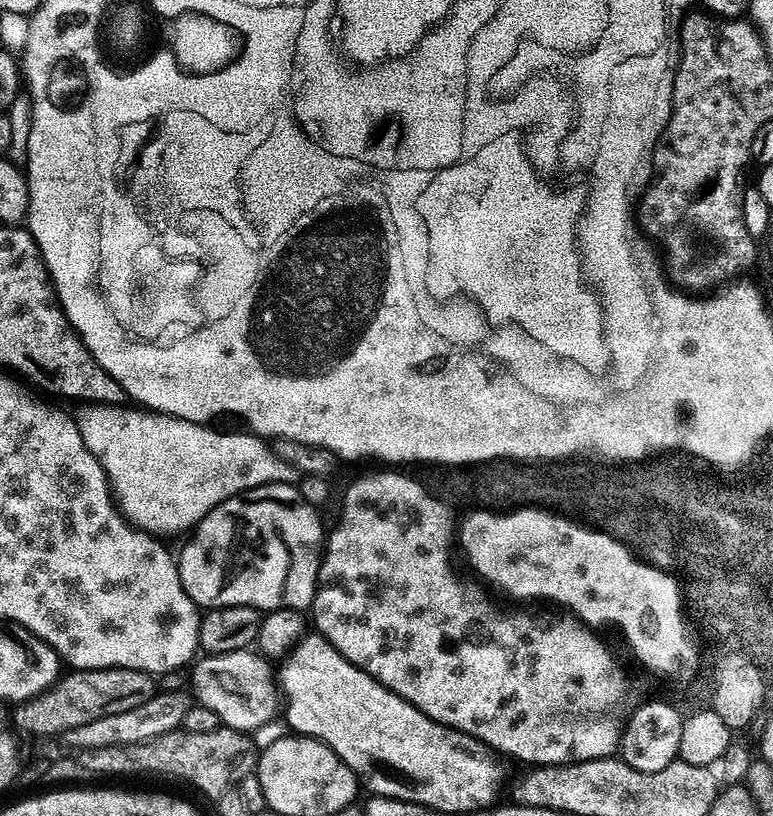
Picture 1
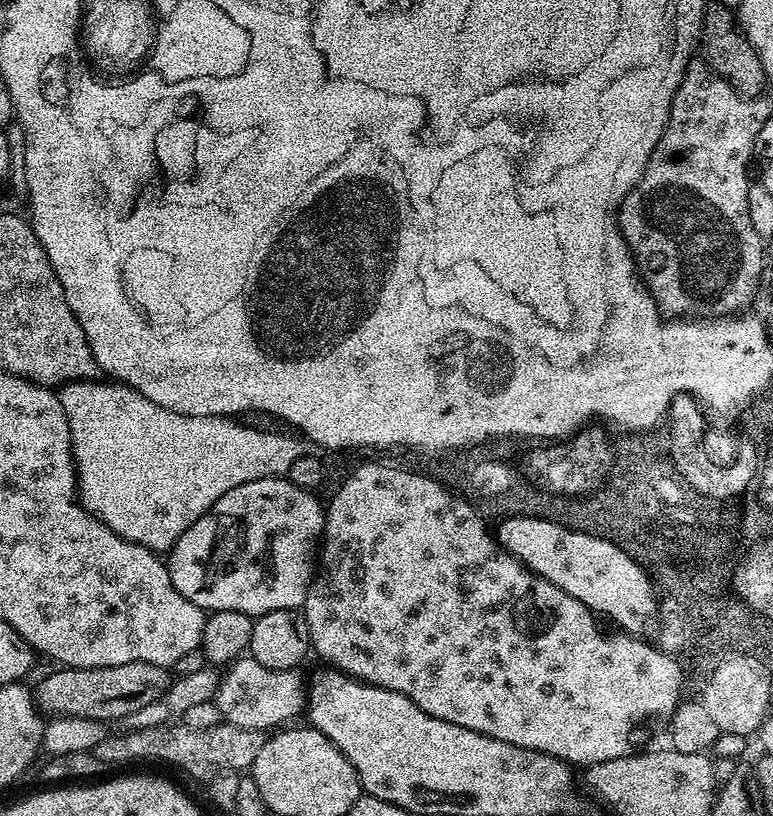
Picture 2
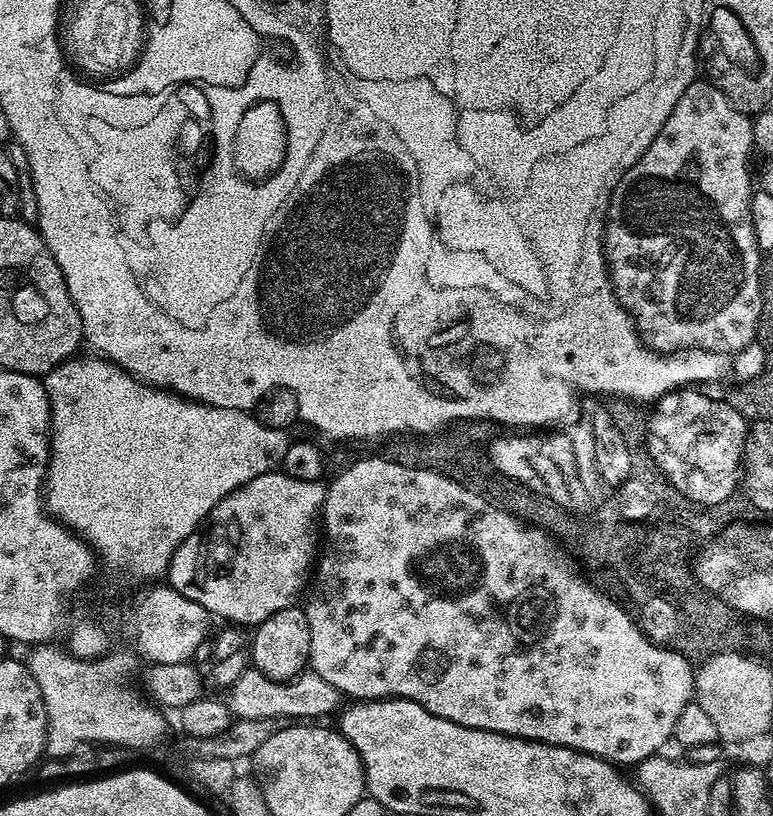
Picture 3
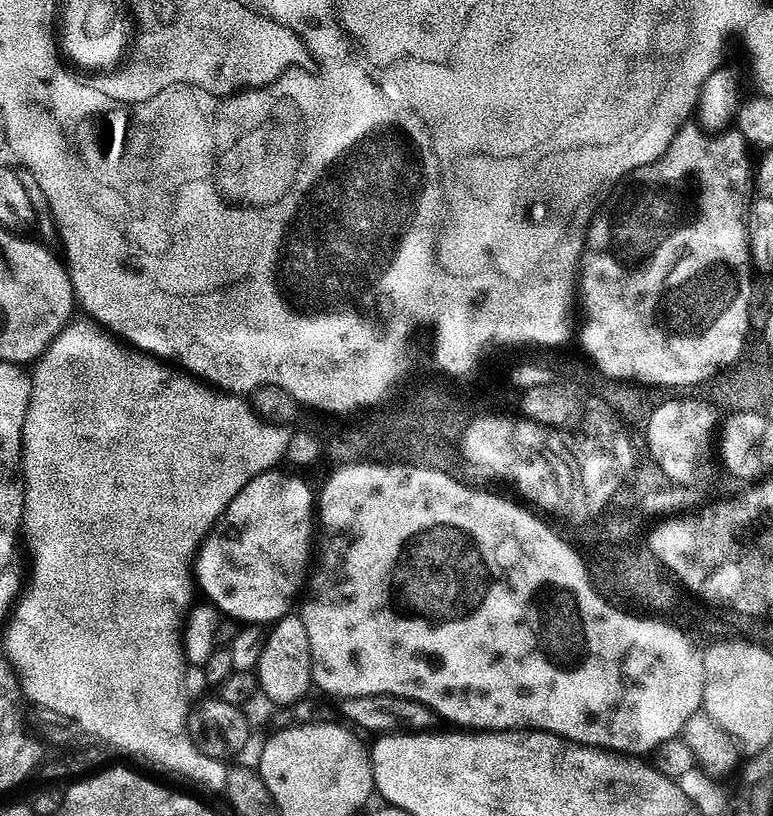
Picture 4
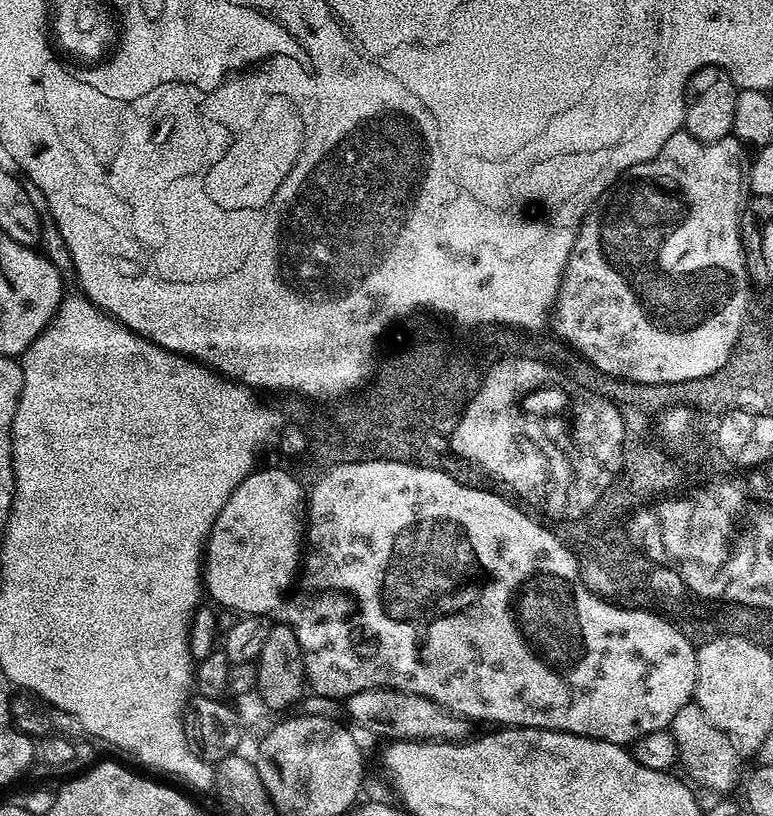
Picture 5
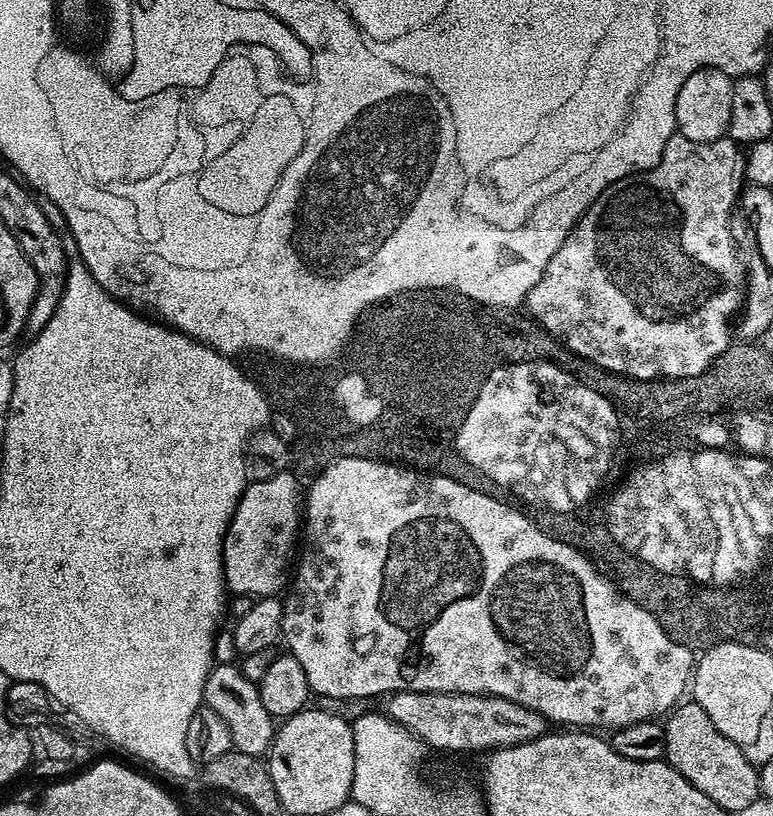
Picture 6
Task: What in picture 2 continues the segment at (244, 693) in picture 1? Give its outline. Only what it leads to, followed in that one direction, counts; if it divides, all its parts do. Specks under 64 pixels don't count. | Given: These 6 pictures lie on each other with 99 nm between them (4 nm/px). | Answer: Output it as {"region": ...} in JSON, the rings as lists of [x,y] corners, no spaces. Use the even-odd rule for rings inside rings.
{"region":[[[251,658],[234,659],[227,668],[228,672],[221,677],[215,701],[221,717],[234,727],[276,730],[295,721],[292,719],[305,711],[306,684],[296,677],[295,671],[270,670]]]}

